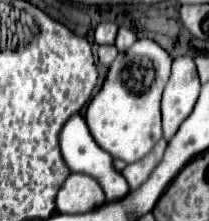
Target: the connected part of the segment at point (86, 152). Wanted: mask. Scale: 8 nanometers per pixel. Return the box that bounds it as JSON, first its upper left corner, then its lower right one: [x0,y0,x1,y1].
[61,114,129,202]

